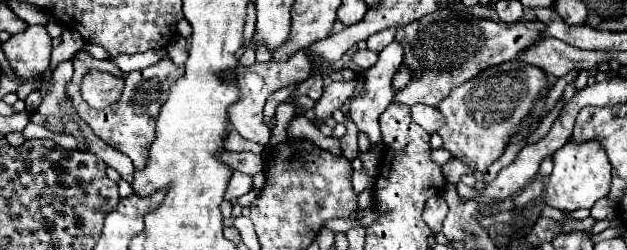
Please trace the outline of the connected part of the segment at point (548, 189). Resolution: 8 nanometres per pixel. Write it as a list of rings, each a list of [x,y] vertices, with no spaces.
[[[569,141],[553,155],[553,165],[555,165],[553,173],[549,175],[543,189],[543,199],[549,207],[561,211],[591,209],[595,201],[607,197],[611,187],[611,163],[607,161],[607,155],[597,141],[585,141],[585,143]]]

